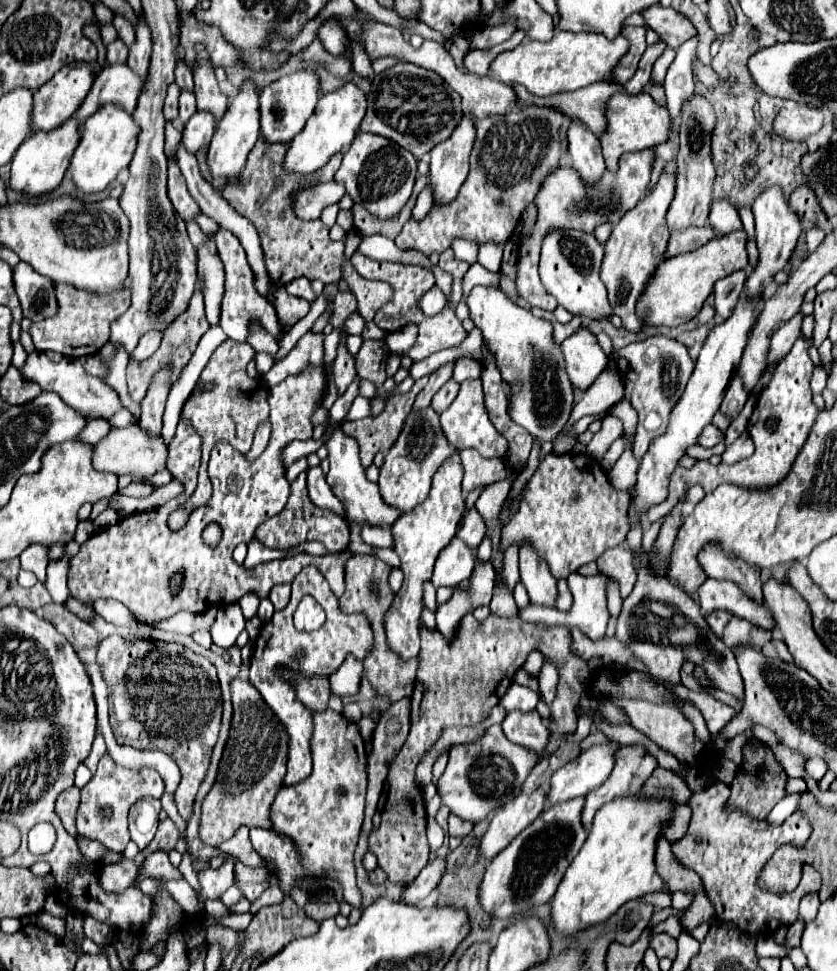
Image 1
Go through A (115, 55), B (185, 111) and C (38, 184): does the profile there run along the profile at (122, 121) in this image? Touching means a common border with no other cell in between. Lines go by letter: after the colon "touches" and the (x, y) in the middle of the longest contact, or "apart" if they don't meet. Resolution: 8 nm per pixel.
A: apart
B: apart
C: touches (73, 148)

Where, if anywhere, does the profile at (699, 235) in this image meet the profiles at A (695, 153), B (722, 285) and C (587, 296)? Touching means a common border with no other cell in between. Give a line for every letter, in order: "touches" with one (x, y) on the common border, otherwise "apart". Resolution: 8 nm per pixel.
A: touches (688, 227)
B: apart
C: apart

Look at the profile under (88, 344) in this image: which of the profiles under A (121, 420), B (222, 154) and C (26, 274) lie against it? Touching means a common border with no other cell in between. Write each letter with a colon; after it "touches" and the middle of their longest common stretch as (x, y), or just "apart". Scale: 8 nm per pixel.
A: apart
B: apart
C: touches (57, 303)

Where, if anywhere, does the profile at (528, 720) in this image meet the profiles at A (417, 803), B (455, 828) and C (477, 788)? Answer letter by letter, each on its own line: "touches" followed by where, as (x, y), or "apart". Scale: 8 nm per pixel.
A: touches (550, 739)
B: apart
C: touches (519, 744)

